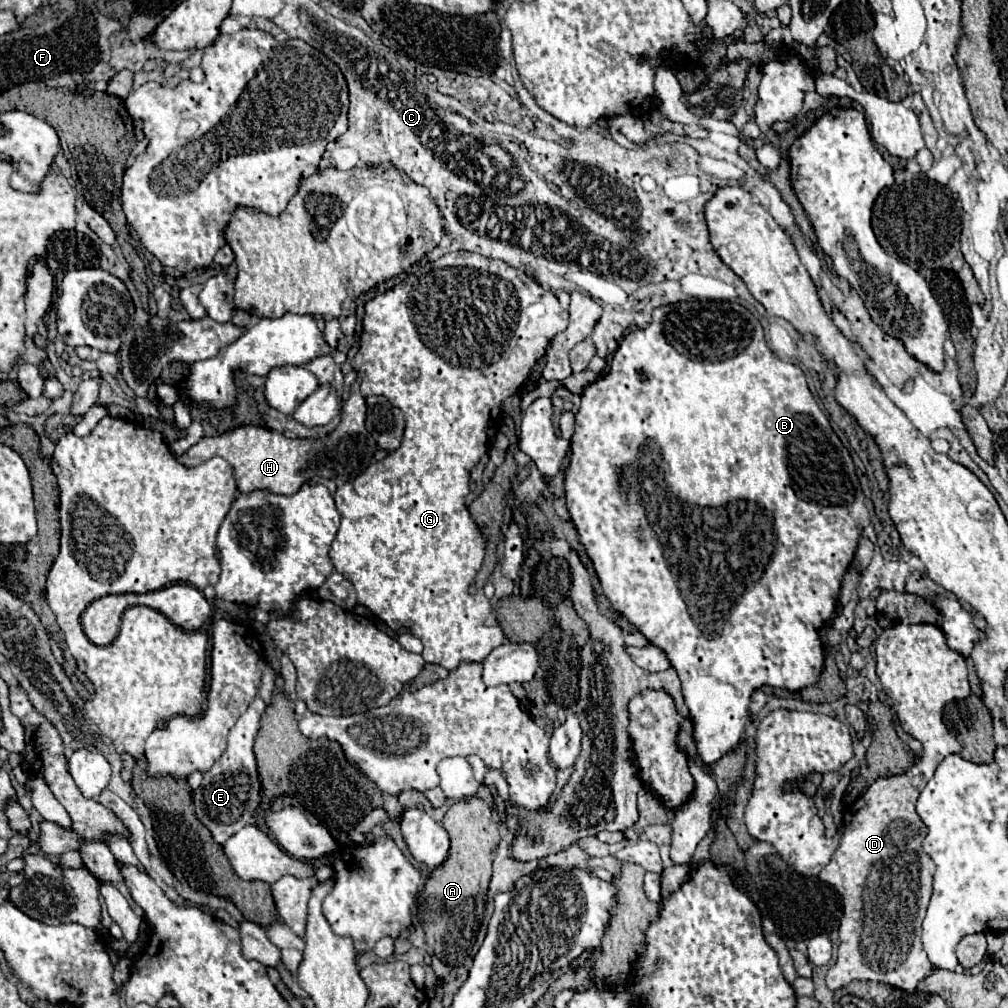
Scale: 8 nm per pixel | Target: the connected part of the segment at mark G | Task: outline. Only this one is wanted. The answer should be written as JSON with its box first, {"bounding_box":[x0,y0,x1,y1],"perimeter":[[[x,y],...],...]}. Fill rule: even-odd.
{"bounding_box":[330,251,568,671],"perimeter":[[[468,251],[446,253],[438,261],[430,263],[426,267],[418,267],[418,271],[410,273],[402,283],[398,283],[390,291],[386,291],[386,293],[382,293],[382,295],[378,295],[366,303],[364,335],[362,335],[360,349],[352,361],[354,369],[358,373],[362,373],[362,377],[364,377],[360,391],[364,397],[384,395],[394,407],[398,407],[404,413],[406,429],[404,429],[402,445],[396,451],[390,451],[384,461],[370,465],[360,477],[344,483],[334,493],[336,509],[340,513],[341,521],[338,535],[336,535],[332,549],[330,549],[330,559],[332,559],[334,569],[338,573],[342,573],[354,585],[356,595],[358,595],[358,603],[362,603],[374,615],[378,615],[392,631],[412,633],[412,635],[422,639],[422,643],[424,643],[422,657],[426,663],[436,663],[436,665],[442,665],[448,671],[452,671],[458,665],[462,665],[462,661],[482,663],[494,647],[504,643],[504,633],[498,625],[494,625],[494,627],[484,625],[486,617],[492,611],[490,601],[484,595],[470,595],[468,593],[468,589],[470,589],[470,585],[472,585],[472,581],[474,581],[474,577],[482,565],[482,559],[484,559],[484,537],[480,535],[478,527],[472,523],[472,517],[464,505],[464,499],[470,491],[472,467],[488,451],[488,445],[492,445],[490,439],[495,437],[495,433],[500,428],[500,405],[502,405],[502,401],[506,397],[514,395],[522,387],[528,373],[532,371],[532,367],[538,363],[538,359],[544,357],[546,347],[550,345],[552,337],[556,333],[564,331],[566,327],[568,327],[568,313],[560,307],[560,301],[556,299],[556,295],[552,291],[542,289],[532,277],[528,277],[526,273],[506,265],[504,261],[486,259],[478,253],[468,253]]]}

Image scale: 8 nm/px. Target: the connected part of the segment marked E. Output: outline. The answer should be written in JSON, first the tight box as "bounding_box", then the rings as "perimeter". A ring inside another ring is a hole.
{"bounding_box":[192,695,266,843],"perimeter":[[[256,695],[246,709],[244,715],[236,721],[236,725],[230,729],[228,735],[228,749],[224,755],[214,763],[214,767],[204,773],[202,785],[192,793],[192,801],[196,807],[196,817],[198,821],[208,827],[216,843],[224,843],[230,835],[234,835],[238,829],[254,821],[256,807],[260,803],[260,777],[256,771],[256,759],[252,753],[254,737],[260,729],[260,715],[264,713],[266,703],[262,701],[260,695]]]}

